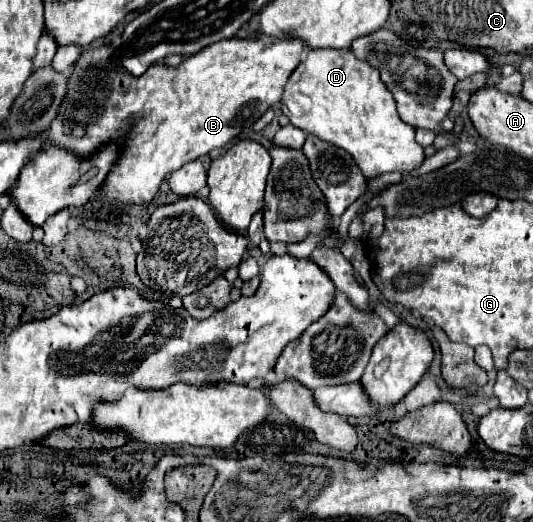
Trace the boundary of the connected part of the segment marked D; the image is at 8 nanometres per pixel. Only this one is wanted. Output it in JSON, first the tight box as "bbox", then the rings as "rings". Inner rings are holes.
{"bbox":[280,49,424,179],"rings":[[[310,49],[308,55],[298,63],[296,71],[292,71],[284,95],[280,101],[282,113],[288,117],[288,121],[306,131],[308,135],[314,135],[322,141],[328,141],[344,151],[348,151],[358,167],[362,169],[366,179],[374,179],[382,173],[390,171],[400,171],[400,173],[410,173],[412,169],[420,167],[424,161],[424,149],[414,141],[414,127],[404,123],[398,117],[396,103],[392,93],[384,87],[380,73],[370,67],[368,61],[360,61],[354,57],[350,49],[340,51],[340,49]]]}

